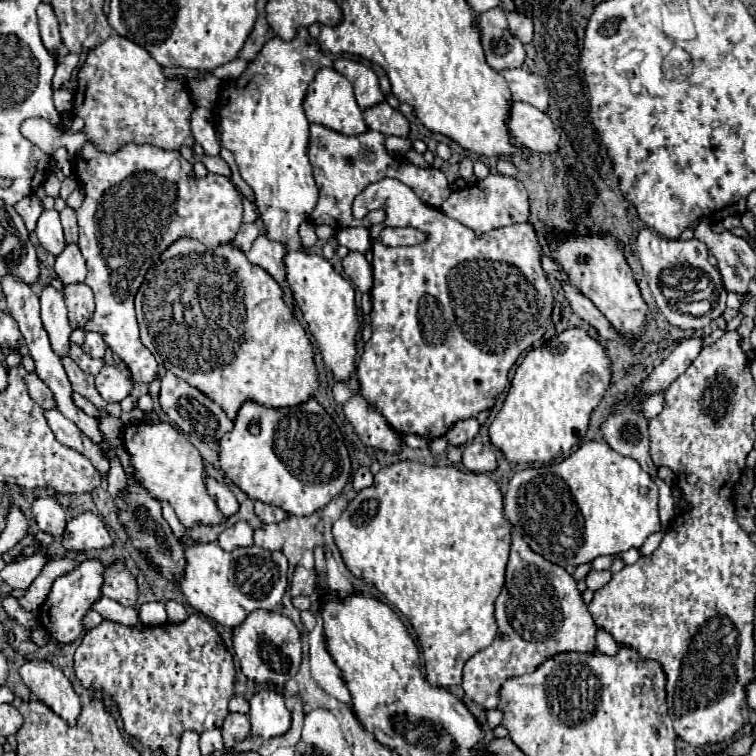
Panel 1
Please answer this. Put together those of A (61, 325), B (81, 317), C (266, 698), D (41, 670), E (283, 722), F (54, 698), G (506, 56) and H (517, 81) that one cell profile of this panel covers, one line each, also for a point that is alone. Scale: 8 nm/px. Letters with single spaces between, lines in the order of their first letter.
A
B
C E
D F
G
H

